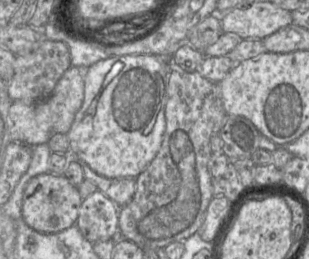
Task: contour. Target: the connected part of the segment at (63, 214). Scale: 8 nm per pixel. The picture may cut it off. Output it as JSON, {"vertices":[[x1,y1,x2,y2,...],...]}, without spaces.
{"vertices":[[43,173,31,178,26,185,22,198,22,218,36,232,58,233,75,225,81,202,77,187,63,175]]}

